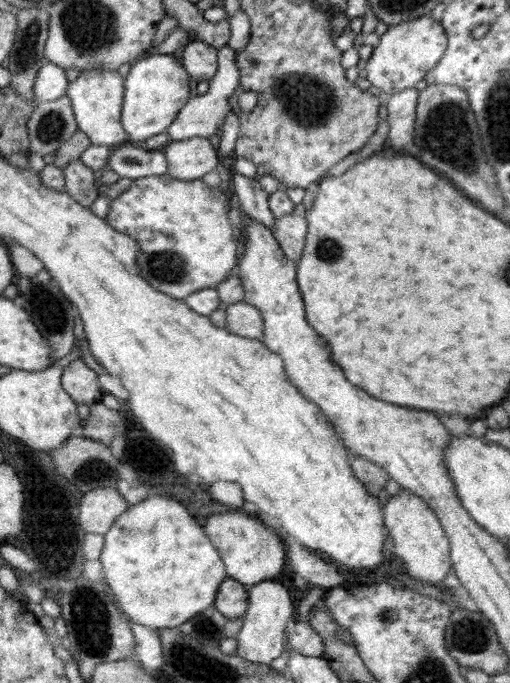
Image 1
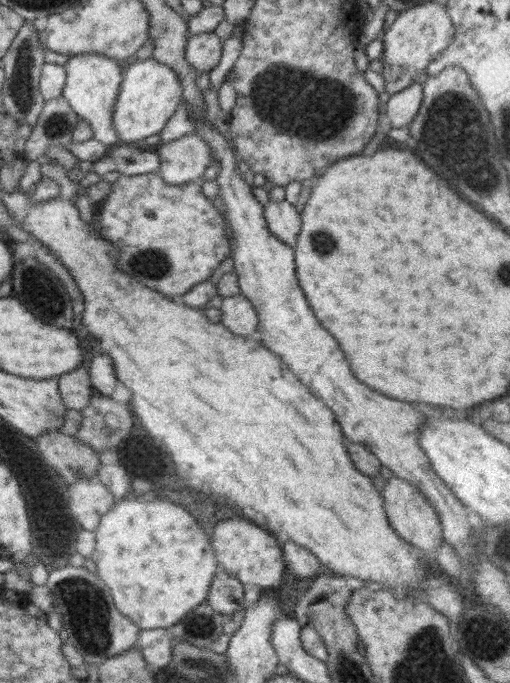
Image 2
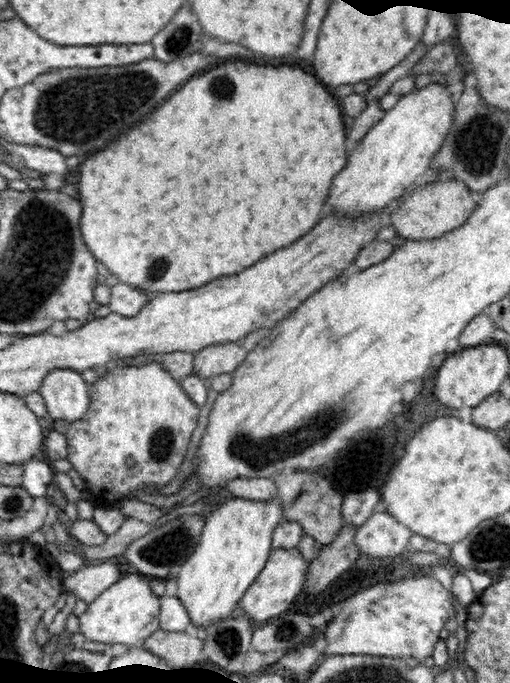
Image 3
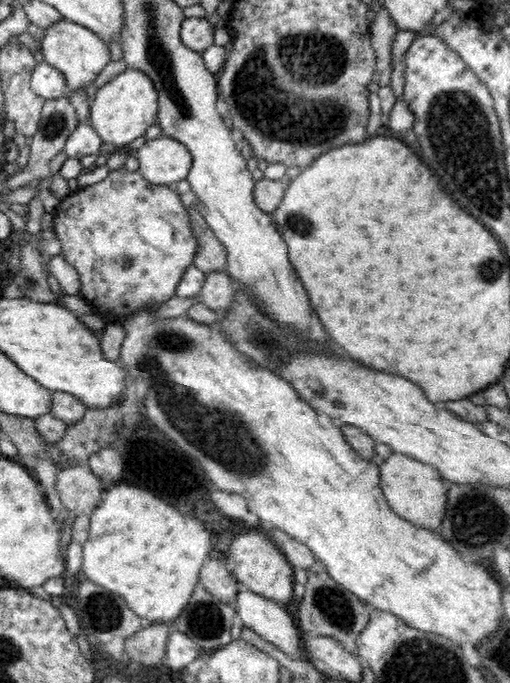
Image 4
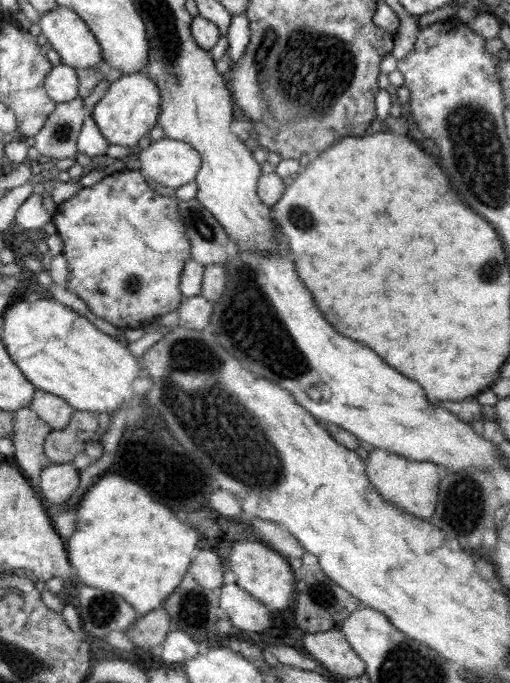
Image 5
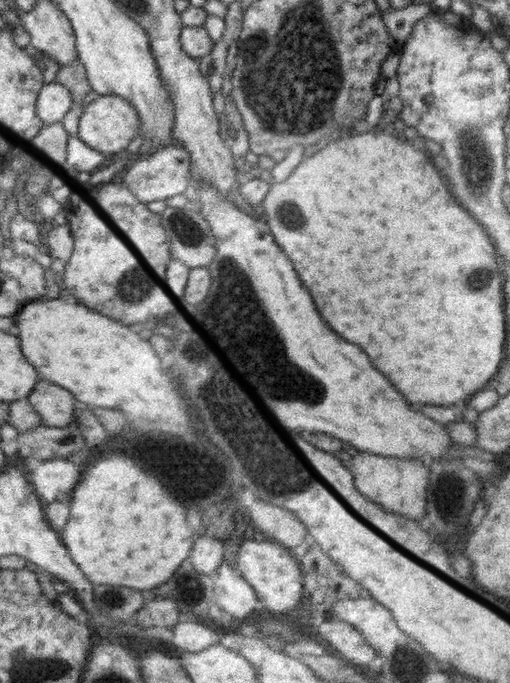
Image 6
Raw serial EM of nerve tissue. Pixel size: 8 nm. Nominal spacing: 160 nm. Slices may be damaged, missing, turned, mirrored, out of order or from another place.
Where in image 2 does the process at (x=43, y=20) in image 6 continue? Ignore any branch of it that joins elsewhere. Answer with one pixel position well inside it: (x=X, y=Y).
(x=93, y=82)

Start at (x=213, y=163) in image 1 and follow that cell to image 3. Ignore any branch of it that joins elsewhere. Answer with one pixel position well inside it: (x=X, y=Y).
(x=66, y=395)

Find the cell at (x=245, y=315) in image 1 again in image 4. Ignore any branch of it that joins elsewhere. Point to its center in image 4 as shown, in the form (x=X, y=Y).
(x=216, y=293)

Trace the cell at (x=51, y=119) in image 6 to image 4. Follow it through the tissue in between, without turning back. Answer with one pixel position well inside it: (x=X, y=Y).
(x=48, y=83)

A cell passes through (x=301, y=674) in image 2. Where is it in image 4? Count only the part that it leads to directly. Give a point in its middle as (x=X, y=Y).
(x=260, y=614)

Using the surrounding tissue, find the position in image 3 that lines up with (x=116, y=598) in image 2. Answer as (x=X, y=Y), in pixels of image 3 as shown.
(x=489, y=516)

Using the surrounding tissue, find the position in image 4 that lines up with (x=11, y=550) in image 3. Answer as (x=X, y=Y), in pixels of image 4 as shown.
(x=7, y=129)

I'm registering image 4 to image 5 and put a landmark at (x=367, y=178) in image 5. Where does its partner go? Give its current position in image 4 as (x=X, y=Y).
(x=360, y=177)

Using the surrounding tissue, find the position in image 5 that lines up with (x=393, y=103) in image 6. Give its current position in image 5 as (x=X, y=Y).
(x=397, y=99)

